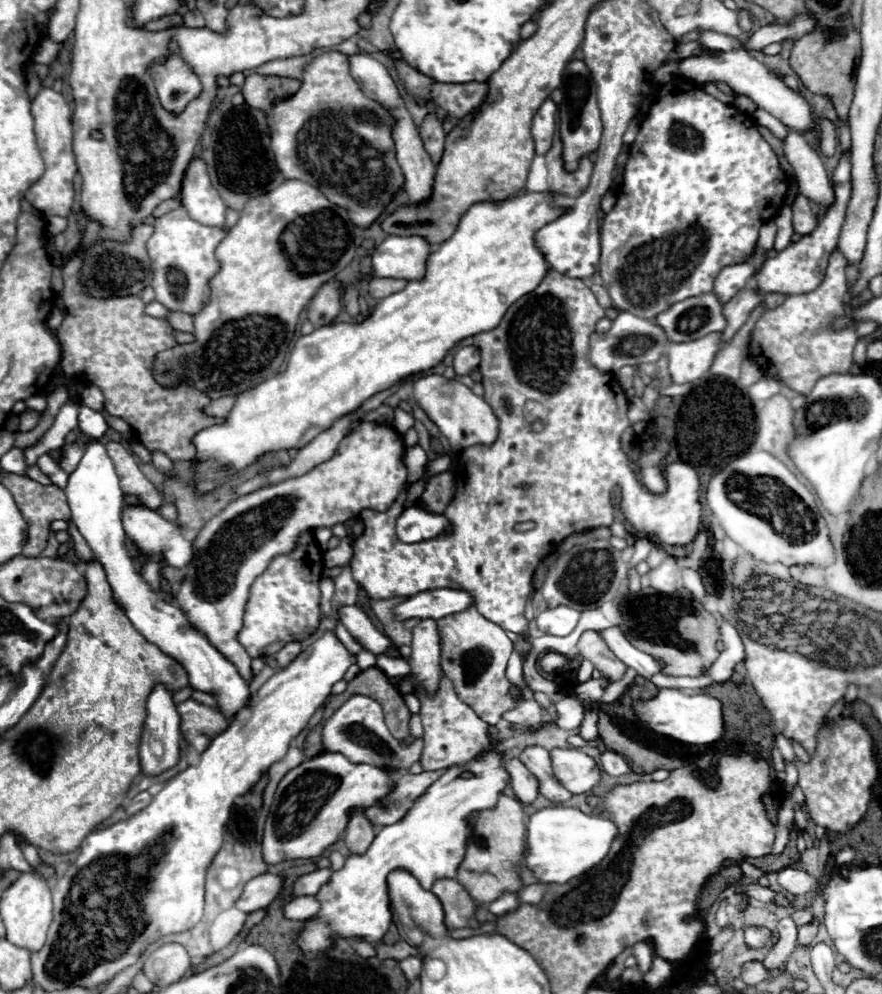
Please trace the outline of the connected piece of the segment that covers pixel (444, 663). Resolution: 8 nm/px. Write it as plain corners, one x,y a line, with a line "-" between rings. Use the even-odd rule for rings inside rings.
475,607
437,619
437,631
441,637
441,669
453,681
457,697
485,723
497,725
501,715
517,705
517,701
509,695
511,683
505,677
507,659
513,647
507,633
479,615

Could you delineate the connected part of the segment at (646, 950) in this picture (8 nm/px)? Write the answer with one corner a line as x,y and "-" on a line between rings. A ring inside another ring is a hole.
647,943
633,945
633,957
637,959
637,965
643,973
649,971
649,967
651,967
651,947

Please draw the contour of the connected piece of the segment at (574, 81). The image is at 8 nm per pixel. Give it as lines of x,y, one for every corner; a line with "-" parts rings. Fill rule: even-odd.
569,61
563,71
563,83
569,83
569,85
561,85
563,105
559,107
559,135
561,135
561,143
563,143
565,171
573,173
573,171
577,171
579,161
583,157
597,151
603,125
601,125
601,113
597,107
597,87
587,85
587,83
593,83
587,65
583,61

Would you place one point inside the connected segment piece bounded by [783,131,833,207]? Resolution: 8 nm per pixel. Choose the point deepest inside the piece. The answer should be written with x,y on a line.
811,176

